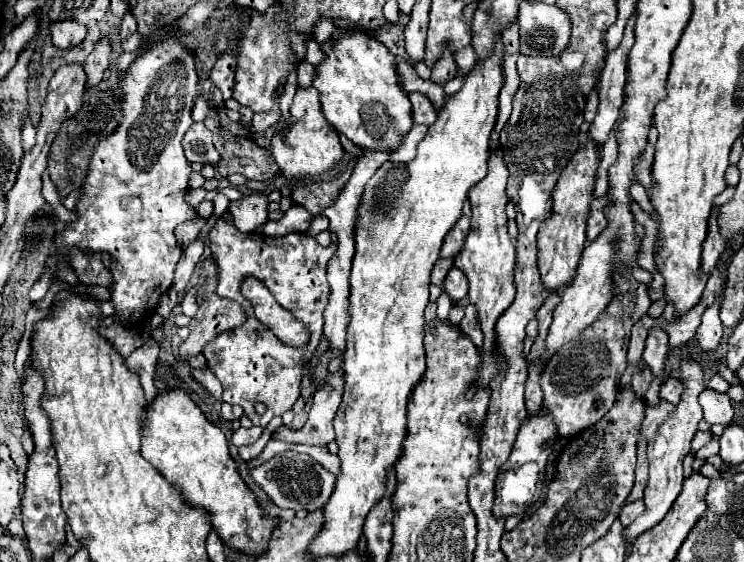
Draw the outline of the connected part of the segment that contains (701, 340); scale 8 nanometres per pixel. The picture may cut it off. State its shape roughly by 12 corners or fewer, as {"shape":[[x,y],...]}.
{"shape":[[720,299],[704,311],[694,339],[704,351],[714,351],[722,329]]}

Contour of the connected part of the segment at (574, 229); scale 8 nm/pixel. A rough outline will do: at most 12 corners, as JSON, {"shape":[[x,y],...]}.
{"shape":[[588,141],[538,233],[546,291],[574,281],[600,157]]}

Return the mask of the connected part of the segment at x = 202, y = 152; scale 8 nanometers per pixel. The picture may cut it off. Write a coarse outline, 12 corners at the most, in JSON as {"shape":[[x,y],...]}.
{"shape":[[202,123],[182,139],[188,161],[216,165],[220,155]]}

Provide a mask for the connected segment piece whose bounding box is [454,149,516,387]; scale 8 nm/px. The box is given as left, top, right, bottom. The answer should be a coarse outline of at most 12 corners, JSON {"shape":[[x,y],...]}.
{"shape":[[502,149],[470,189],[472,225],[454,265],[484,329],[478,387],[504,367],[496,319],[512,305]]}

